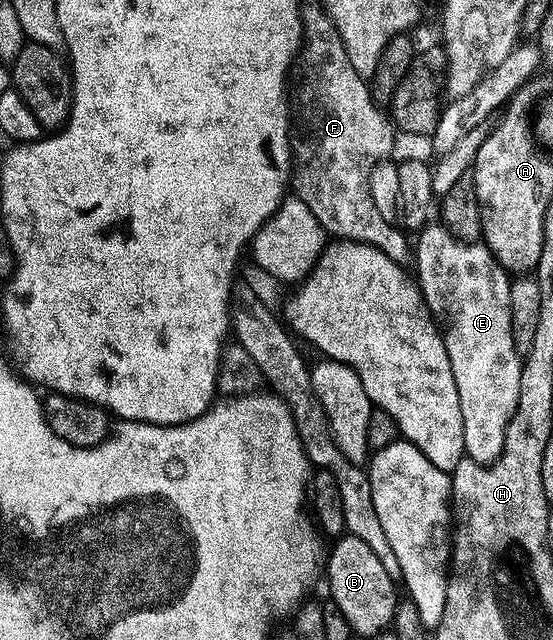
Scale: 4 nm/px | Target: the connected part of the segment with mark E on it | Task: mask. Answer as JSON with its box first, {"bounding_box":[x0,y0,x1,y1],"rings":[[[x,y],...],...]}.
{"bounding_box":[416,222,523,464],"rings":[[[430,222],[426,227],[417,233],[418,244],[416,240],[416,260],[418,256],[418,272],[416,279],[418,286],[422,290],[422,297],[426,299],[426,305],[434,313],[434,319],[438,321],[444,346],[448,350],[448,362],[452,362],[452,374],[456,378],[456,394],[460,394],[460,418],[464,418],[464,446],[466,447],[466,456],[475,460],[478,464],[493,464],[498,456],[504,450],[504,434],[512,414],[516,410],[516,402],[520,398],[520,370],[522,369],[523,357],[519,356],[516,346],[512,342],[512,314],[510,313],[510,282],[511,277],[505,268],[501,268],[498,259],[487,250],[485,243],[466,244],[462,240],[456,239],[442,223]]]}

